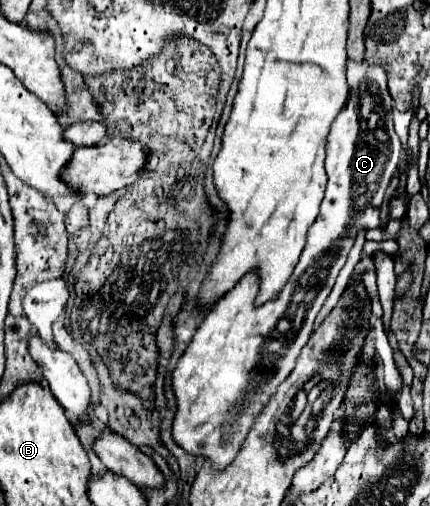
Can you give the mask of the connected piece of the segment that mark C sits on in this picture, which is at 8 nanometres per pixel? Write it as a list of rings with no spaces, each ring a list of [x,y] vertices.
[[[348,62],[348,90],[348,102],[344,110],[336,116],[336,122],[332,122],[332,130],[328,132],[326,196],[322,200],[316,222],[308,230],[308,242],[292,278],[288,280],[288,284],[276,300],[266,302],[260,308],[252,304],[258,292],[258,276],[250,272],[246,278],[242,278],[240,284],[236,284],[236,288],[232,290],[232,294],[228,292],[222,300],[216,302],[216,306],[212,306],[212,310],[206,314],[204,322],[192,336],[182,358],[178,360],[176,368],[172,370],[172,392],[176,398],[172,438],[188,454],[196,458],[206,458],[214,470],[224,470],[224,466],[232,464],[232,458],[236,458],[240,446],[244,444],[244,438],[248,436],[248,430],[252,430],[256,422],[256,414],[260,414],[260,410],[270,402],[272,394],[276,394],[276,386],[280,386],[280,382],[284,382],[284,378],[288,378],[288,374],[294,370],[300,350],[310,340],[314,318],[320,312],[340,268],[346,262],[356,232],[360,228],[378,228],[380,224],[382,198],[390,184],[390,178],[398,170],[398,162],[402,156],[400,140],[408,142],[408,126],[414,114],[412,110],[392,110],[392,98],[388,94],[386,72],[382,66],[370,66],[366,62]]]

